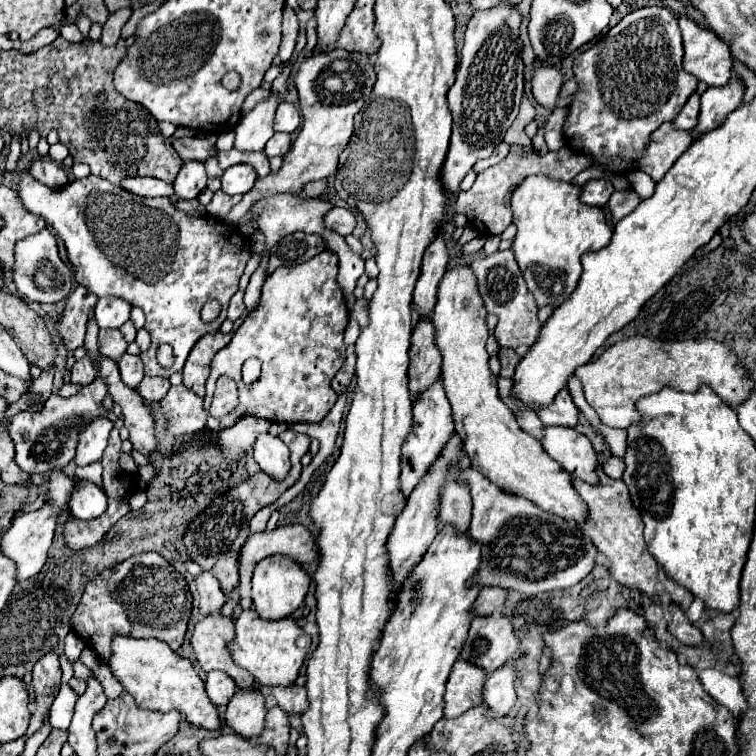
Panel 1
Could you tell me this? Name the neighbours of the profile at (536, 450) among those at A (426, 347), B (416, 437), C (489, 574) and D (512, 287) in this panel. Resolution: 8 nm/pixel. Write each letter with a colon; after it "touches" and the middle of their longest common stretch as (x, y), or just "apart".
A: touches (437, 347)
B: touches (448, 400)
C: touches (523, 497)
D: touches (477, 286)

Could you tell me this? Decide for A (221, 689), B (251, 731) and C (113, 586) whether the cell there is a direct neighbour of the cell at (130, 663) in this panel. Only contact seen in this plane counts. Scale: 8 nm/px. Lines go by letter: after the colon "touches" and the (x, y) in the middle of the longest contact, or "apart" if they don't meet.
A: touches (209, 698)
B: touches (222, 720)
C: touches (138, 638)

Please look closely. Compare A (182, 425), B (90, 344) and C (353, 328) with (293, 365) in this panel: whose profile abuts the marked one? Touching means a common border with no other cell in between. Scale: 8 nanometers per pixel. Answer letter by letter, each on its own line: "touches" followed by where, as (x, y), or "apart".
A: touches (203, 405)
B: apart
C: touches (343, 333)

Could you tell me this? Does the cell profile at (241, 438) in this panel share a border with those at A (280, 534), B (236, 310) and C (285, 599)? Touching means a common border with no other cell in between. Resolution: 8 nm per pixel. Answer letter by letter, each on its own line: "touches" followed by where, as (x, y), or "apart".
A: apart
B: apart
C: apart

